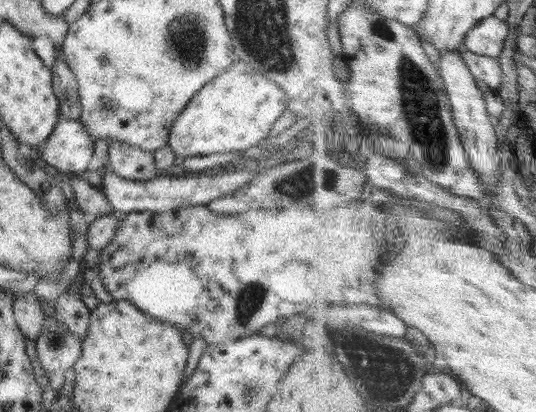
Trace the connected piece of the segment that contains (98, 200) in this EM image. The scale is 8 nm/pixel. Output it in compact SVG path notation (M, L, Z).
M80 176L70 182L74 191L75 208L87 217L107 216L113 212L113 207L108 203L102 190L80 178Z

